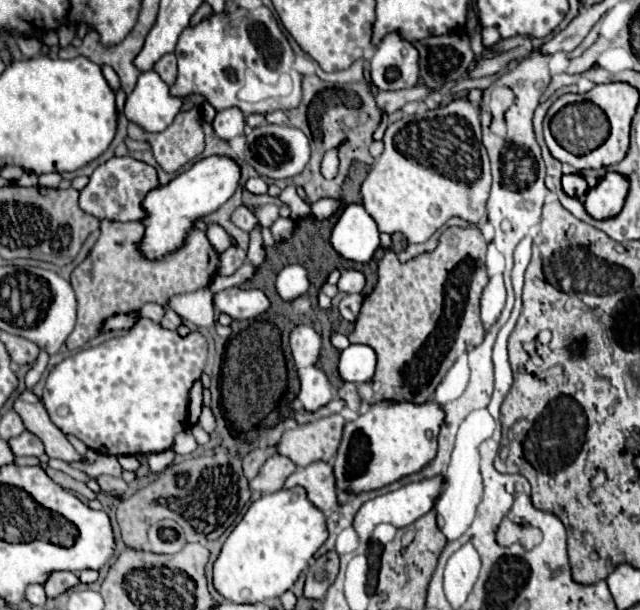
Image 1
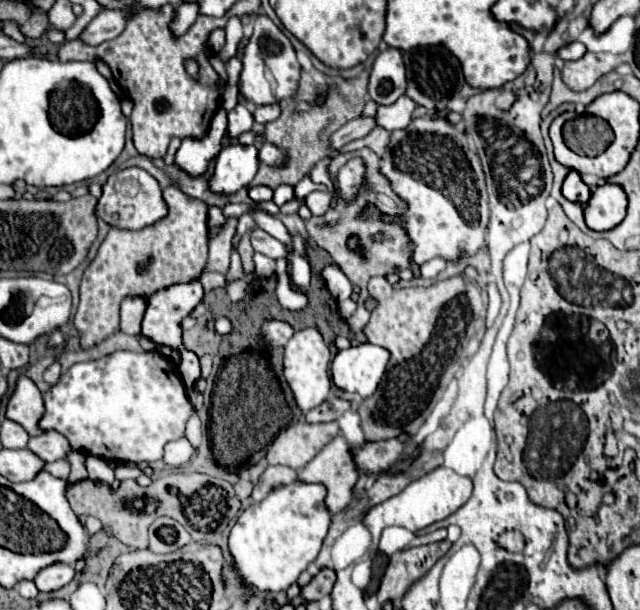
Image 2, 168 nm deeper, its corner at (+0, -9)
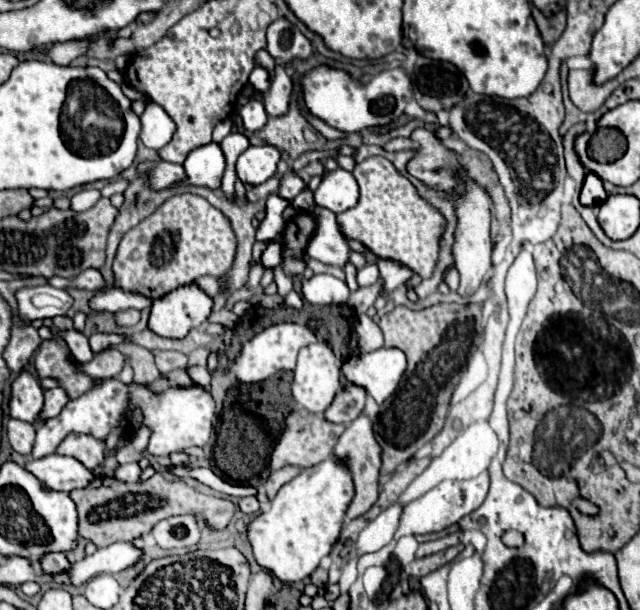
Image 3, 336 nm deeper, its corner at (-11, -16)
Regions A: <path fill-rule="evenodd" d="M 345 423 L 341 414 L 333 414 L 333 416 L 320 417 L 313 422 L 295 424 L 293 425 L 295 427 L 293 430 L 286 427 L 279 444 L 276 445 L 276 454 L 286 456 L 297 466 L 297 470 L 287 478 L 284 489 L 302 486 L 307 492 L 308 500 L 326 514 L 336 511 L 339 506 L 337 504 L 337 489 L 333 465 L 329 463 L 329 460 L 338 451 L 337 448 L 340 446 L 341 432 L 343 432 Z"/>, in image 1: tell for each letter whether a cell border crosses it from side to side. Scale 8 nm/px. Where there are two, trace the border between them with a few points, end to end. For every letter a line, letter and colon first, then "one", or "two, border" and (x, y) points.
A: two, border (328, 462), (319, 459), (307, 465), (297, 467)

